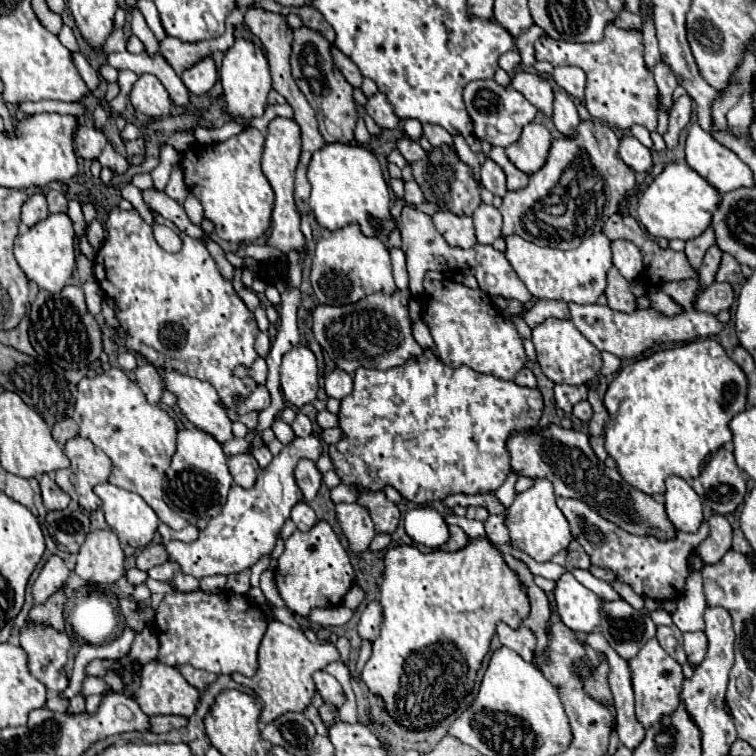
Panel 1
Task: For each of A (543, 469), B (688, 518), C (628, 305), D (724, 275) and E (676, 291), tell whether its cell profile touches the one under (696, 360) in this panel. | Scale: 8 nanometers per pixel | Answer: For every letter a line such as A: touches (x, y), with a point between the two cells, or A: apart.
A: touches (631, 485)
B: touches (674, 475)
C: apart
D: apart
E: apart

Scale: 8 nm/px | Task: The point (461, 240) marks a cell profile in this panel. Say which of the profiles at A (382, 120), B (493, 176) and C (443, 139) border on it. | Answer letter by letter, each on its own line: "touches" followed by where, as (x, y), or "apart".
A: apart
B: apart
C: apart

